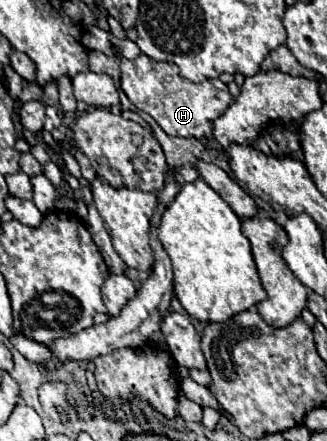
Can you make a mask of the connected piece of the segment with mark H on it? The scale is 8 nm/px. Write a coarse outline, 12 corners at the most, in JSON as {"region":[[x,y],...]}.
{"region":[[119,54],[121,90],[169,136],[211,138],[233,102],[219,78]]}

